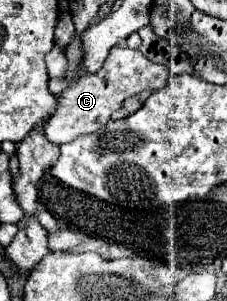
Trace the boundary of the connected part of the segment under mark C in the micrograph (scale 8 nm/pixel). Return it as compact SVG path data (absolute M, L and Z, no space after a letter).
M76 32L76 40L72 40L66 46L66 58L68 58L68 70L64 78L68 78L68 88L60 94L60 108L56 114L42 126L44 136L52 144L66 144L70 140L76 140L82 134L90 134L106 126L112 112L116 112L122 102L130 96L136 96L144 90L158 90L168 84L170 70L164 64L156 64L146 60L139 50L120 48L111 49L103 67L95 74L88 74L80 70L80 36L84 32Z

